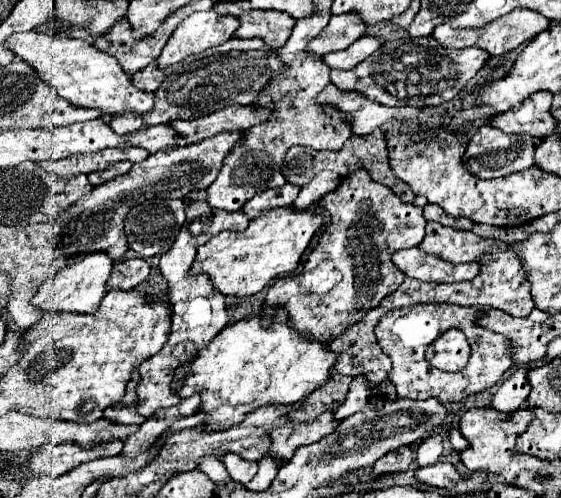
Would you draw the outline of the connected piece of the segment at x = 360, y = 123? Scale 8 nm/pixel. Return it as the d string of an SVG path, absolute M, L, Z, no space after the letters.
M329 84L319 94L317 102L331 104L343 110L353 126L353 134L371 134L375 128L381 128L391 120L417 120L421 114L421 108L411 106L389 108L377 102L369 102L369 98L365 98L363 94L357 94L353 90L351 92L339 90L335 84Z

